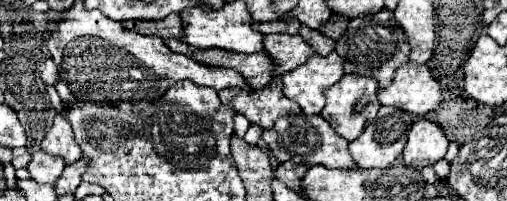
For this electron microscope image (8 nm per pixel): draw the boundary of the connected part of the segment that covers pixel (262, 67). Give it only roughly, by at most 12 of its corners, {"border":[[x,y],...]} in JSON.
{"border":[[178,39],[164,45],[202,65],[238,71],[252,89],[274,79],[264,51],[200,51]]}

